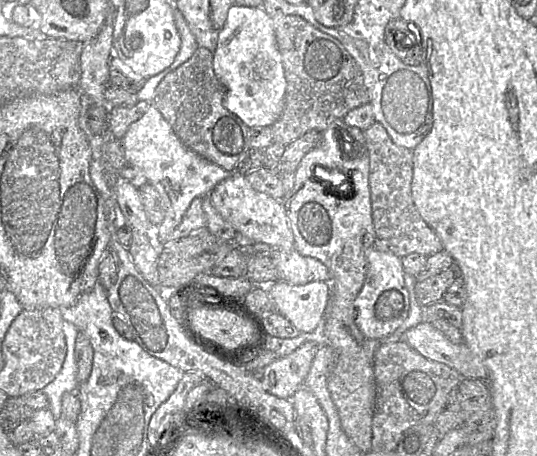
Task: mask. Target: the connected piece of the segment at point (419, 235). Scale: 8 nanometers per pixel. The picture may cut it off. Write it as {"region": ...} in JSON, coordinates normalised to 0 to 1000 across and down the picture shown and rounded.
{"region":[[[700,265],[676,292],[687,338],[687,410],[698,511],[695,539],[745,566],[764,555],[795,564],[825,548],[819,524],[786,480],[767,436],[769,329],[737,318]]]}

